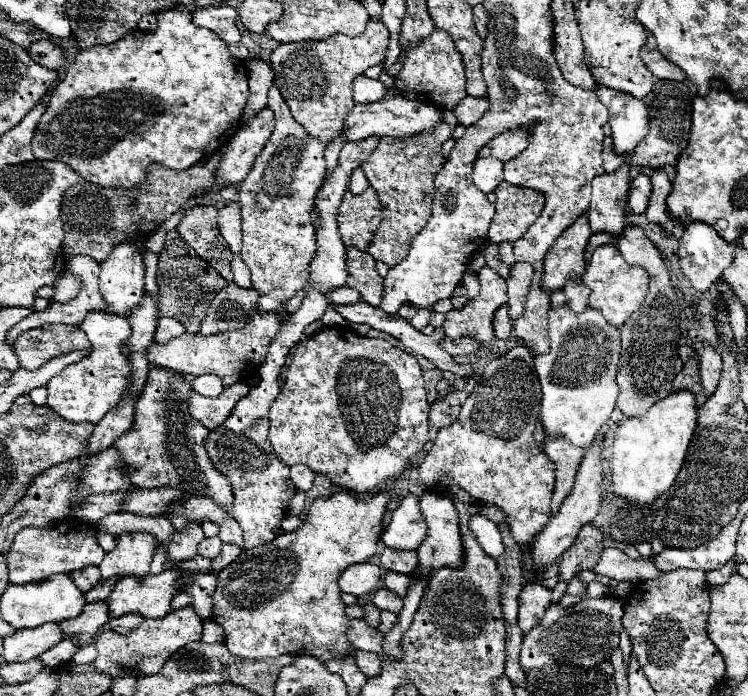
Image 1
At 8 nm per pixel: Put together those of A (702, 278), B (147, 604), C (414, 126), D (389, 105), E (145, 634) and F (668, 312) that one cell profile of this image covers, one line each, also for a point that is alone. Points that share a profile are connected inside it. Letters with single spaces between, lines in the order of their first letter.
A
B
C D
E
F

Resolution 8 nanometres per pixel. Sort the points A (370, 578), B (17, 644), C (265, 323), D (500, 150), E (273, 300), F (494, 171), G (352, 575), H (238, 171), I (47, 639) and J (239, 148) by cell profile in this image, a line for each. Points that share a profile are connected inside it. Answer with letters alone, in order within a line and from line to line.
A G
B I
C
D
E
F
H J

